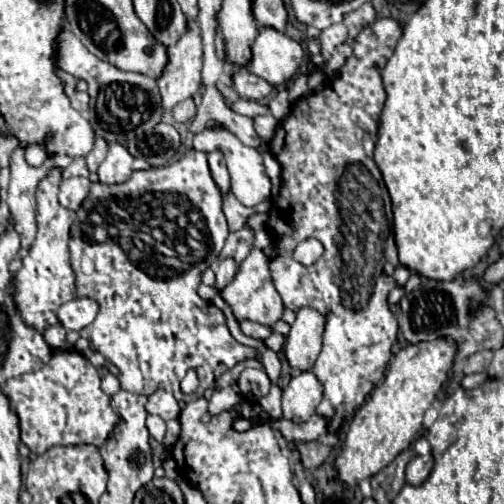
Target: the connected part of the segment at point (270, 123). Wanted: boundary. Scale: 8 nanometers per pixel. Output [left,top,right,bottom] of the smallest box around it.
[254,115,278,143]

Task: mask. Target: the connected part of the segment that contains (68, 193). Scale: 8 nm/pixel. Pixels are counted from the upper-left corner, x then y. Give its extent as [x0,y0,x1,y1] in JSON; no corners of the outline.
[58,177,90,211]

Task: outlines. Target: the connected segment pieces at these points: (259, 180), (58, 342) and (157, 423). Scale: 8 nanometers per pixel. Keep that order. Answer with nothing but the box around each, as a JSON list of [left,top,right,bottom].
[[194,129,272,207],[44,325,66,351],[146,415,166,443]]

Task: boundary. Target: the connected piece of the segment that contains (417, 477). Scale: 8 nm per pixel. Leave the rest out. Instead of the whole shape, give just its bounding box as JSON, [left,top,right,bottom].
[406,453,434,485]

